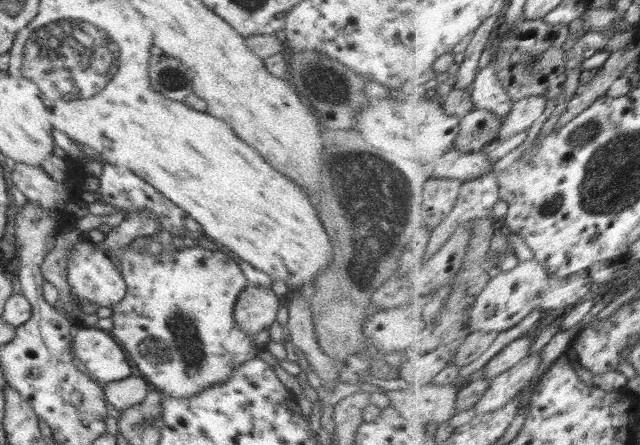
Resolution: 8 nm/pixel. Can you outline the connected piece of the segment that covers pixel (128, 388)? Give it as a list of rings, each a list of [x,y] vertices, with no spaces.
[[[135,373],[127,378],[106,383],[104,393],[106,400],[122,413],[135,404],[141,404],[151,388],[150,384]]]

